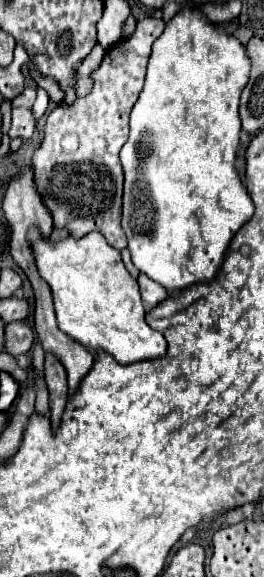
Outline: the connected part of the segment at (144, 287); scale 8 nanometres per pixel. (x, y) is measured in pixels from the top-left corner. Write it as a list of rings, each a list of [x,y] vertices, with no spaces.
[[[139,273],[137,281],[139,281],[139,291],[141,291],[141,299],[143,299],[145,309],[153,309],[157,303],[161,303],[167,297],[167,291],[159,283],[151,281],[147,275]]]

